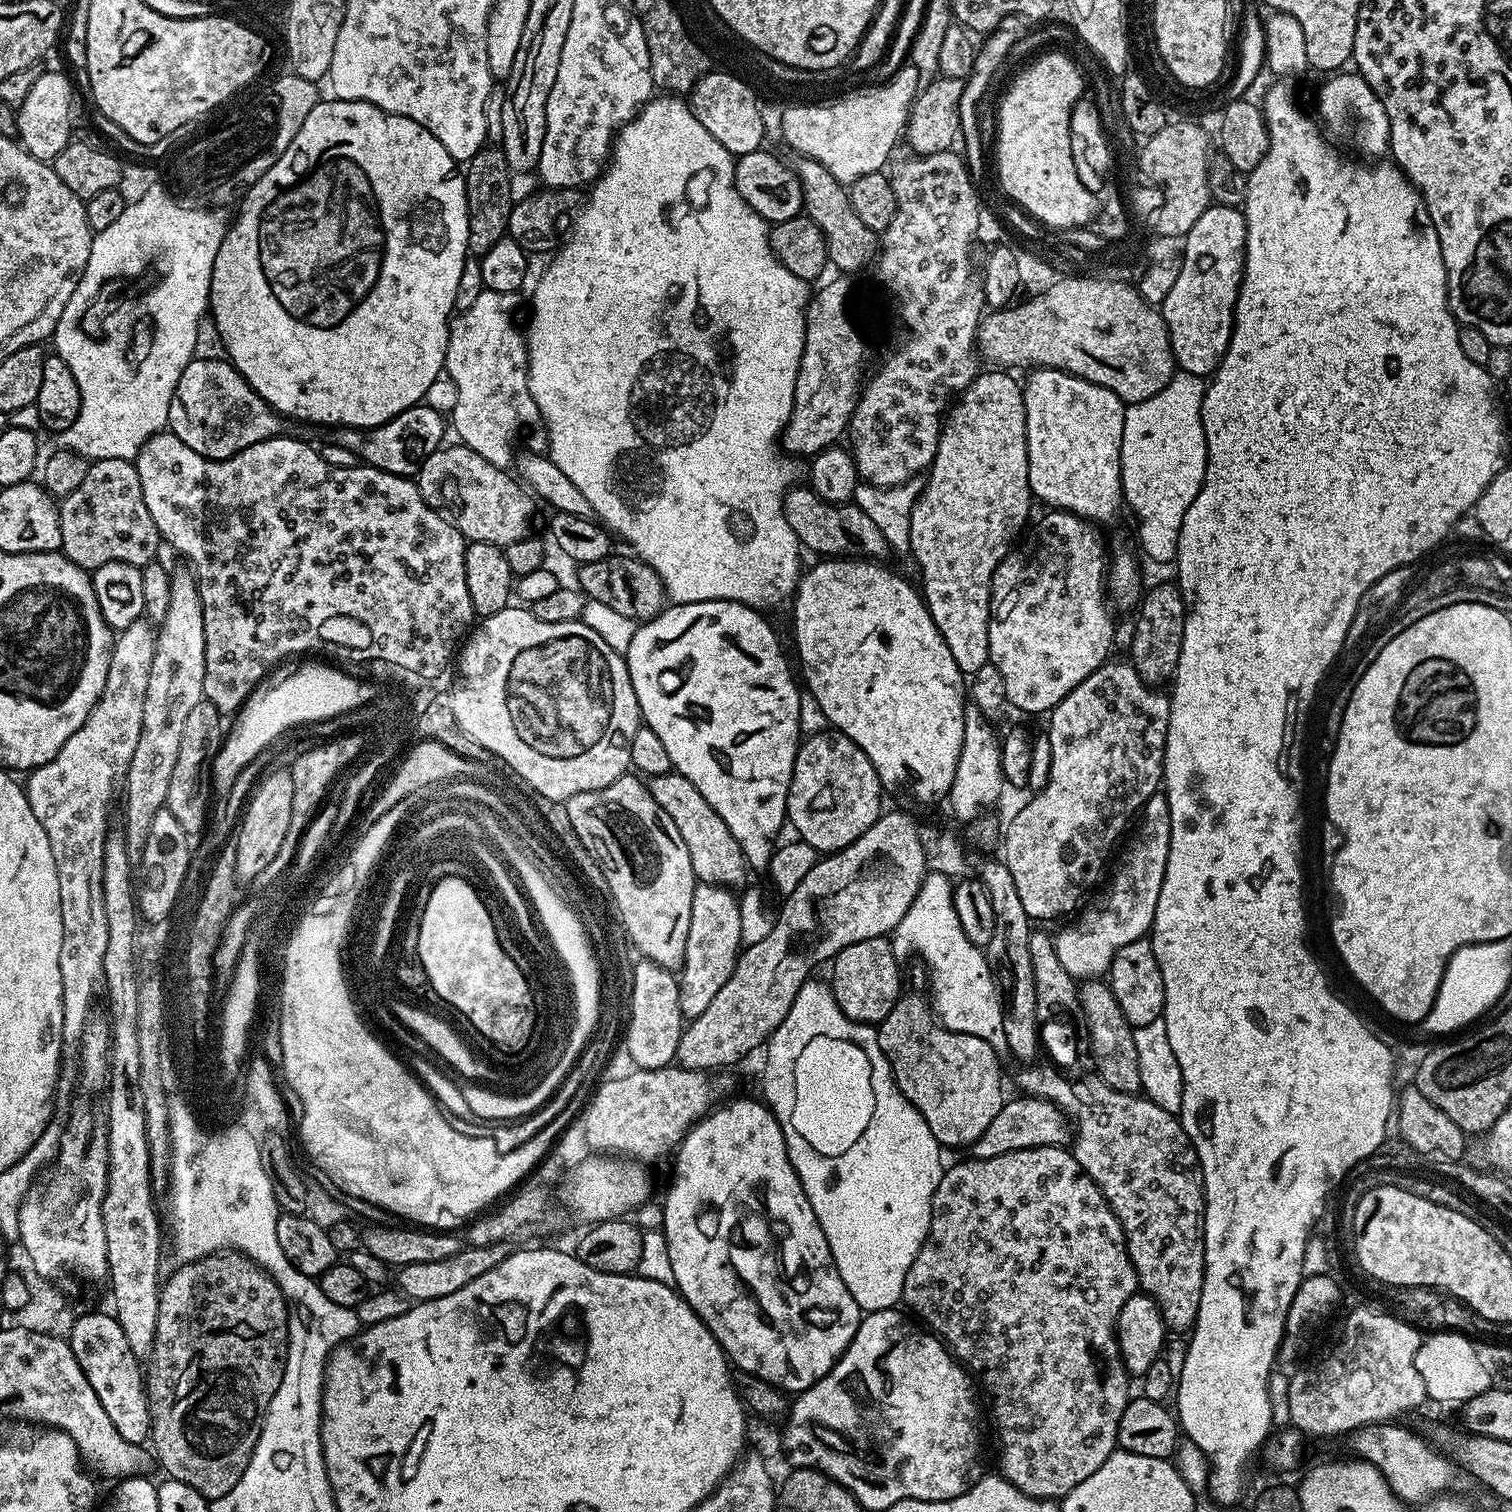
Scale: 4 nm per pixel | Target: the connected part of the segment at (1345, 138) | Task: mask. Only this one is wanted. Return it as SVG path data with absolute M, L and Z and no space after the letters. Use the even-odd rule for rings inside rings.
M1344 70L1339 74L1332 74L1320 88L1320 116L1323 125L1332 130L1344 144L1349 144L1352 148L1357 148L1360 152L1365 152L1372 158L1380 156L1389 151L1390 141L1388 138L1388 119L1386 110L1382 102L1376 100L1374 90L1358 74ZM1341 75L1341 76L1340 76ZM1352 75L1352 76L1351 76ZM1324 119L1324 120L1323 120Z

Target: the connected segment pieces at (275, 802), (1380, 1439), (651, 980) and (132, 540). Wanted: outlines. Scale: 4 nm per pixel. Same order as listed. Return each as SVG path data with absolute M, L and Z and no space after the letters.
M280 768L272 771L262 782L251 798L240 832L236 834L237 868L236 875L241 879L262 876L268 864L274 860L282 840L288 832L292 816L292 799L294 799L294 781L290 769Z
M1385 1422L1355 1428L1347 1433L1346 1446L1351 1451L1349 1452L1351 1455L1379 1469L1387 1478L1392 1491L1401 1500L1418 1504L1428 1497L1445 1491L1454 1468L1450 1460L1440 1455L1435 1449L1429 1448L1426 1440L1424 1442L1418 1435L1398 1425L1399 1423L1396 1422Z
M654 961L642 964L636 973L635 983L633 986L633 996L630 1005L629 1020L626 1020L626 1036L628 1032L628 1056L633 1060L637 1069L642 1068L667 1068L676 1059L676 1051L678 1050L678 1042L680 1035L683 1034L686 1021L680 1014L680 1003L678 1002L678 994L680 986L677 977L673 975L669 969L658 966Z
M106 458L93 460L86 470L86 479L78 490L59 501L61 549L79 568L95 570L110 562L126 562L143 568L157 559L162 537L142 494L135 463L130 460Z

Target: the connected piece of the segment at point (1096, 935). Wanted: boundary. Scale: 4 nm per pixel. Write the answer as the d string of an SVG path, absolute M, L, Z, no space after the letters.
M1157 790L1147 800L1139 820L1140 825L1120 860L1120 869L1105 886L1104 893L1084 913L1081 911L1073 924L1068 924L1060 933L1055 933L1058 962L1062 962L1062 966L1066 966L1066 970L1074 978L1103 977L1112 966L1114 954L1118 954L1122 946L1141 939L1151 929L1158 906L1158 894L1166 874L1172 833L1170 806L1163 791Z

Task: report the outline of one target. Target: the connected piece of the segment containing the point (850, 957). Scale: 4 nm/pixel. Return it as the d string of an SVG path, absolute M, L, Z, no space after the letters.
M879 936L866 938L862 942L854 942L854 946L846 946L831 961L832 980L830 987L836 1005L855 1024L879 1024L891 1016L898 1006L902 995L900 989L901 965L897 963L892 952L891 939Z

